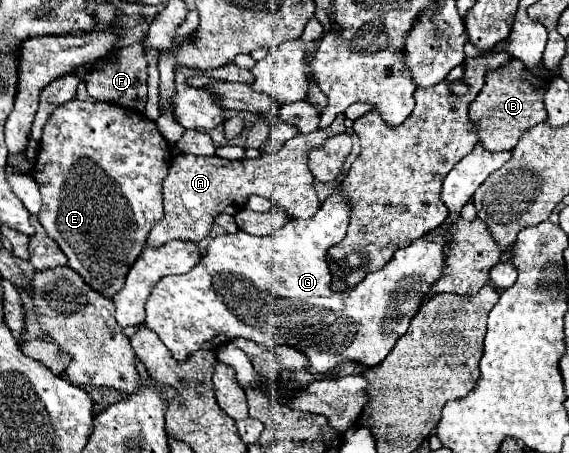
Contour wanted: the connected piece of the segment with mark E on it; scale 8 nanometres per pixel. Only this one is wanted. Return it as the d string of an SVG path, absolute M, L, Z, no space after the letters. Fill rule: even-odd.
M75 99L59 105L49 115L31 171L43 195L43 207L37 217L49 237L55 239L67 255L69 267L95 291L113 297L123 287L129 267L145 247L147 233L163 217L161 189L171 161L171 145L159 133L155 121L147 119L143 113L135 113L135 109L115 103Z

